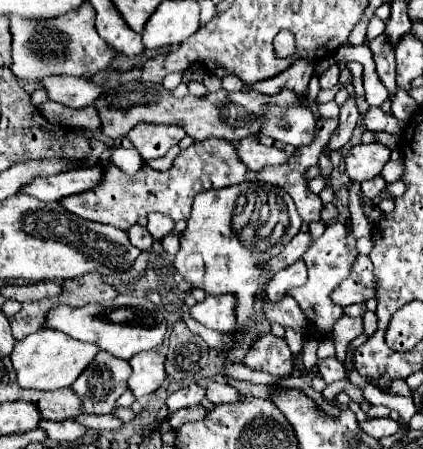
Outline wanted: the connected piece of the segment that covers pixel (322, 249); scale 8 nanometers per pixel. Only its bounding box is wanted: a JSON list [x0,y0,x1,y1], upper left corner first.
[287,221,357,341]

